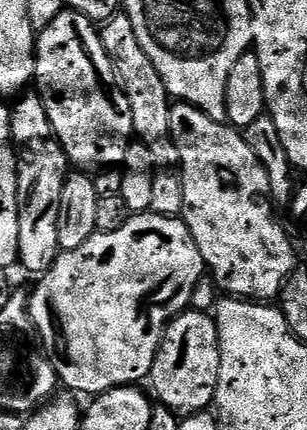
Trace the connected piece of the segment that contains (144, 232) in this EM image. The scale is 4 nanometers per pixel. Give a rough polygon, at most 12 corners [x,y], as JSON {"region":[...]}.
{"region":[[134,214],[28,296],[61,387],[149,377],[204,265],[181,219]]}

